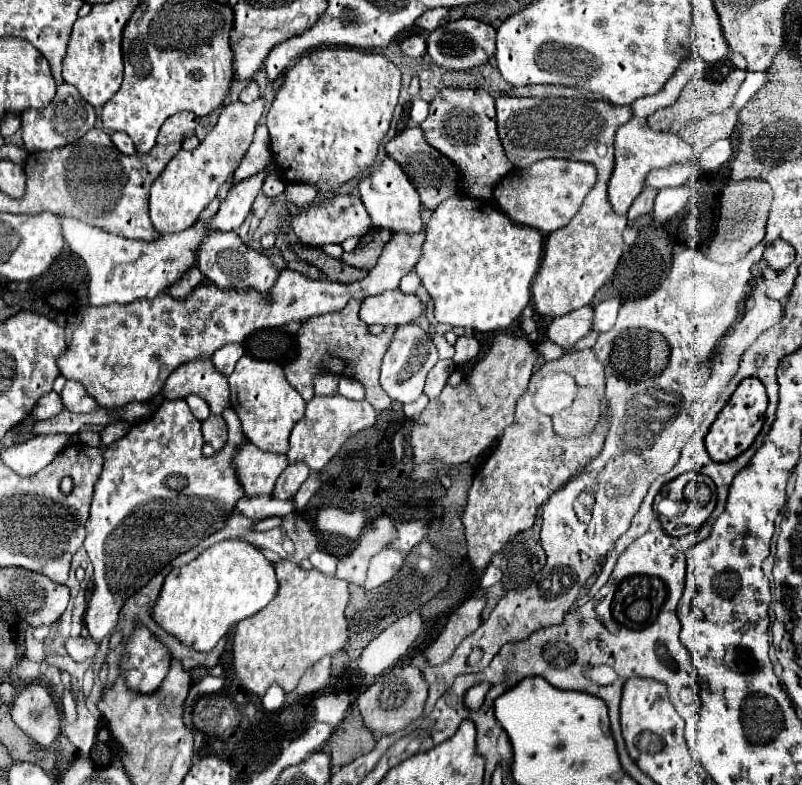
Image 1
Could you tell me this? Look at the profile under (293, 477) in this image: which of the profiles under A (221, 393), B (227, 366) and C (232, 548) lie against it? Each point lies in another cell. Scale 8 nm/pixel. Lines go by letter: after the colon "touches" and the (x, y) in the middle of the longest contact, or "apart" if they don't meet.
A: apart
B: apart
C: apart

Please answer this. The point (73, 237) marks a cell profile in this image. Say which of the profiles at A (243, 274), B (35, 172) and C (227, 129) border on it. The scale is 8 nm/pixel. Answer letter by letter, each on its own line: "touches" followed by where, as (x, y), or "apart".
A: touches (195, 252)
B: touches (109, 232)
C: touches (178, 232)

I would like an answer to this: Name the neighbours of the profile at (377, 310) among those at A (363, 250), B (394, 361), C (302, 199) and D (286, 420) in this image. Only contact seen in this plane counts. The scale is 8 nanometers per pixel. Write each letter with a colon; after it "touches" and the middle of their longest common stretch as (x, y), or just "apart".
A: apart
B: touches (405, 324)
C: apart
D: apart

